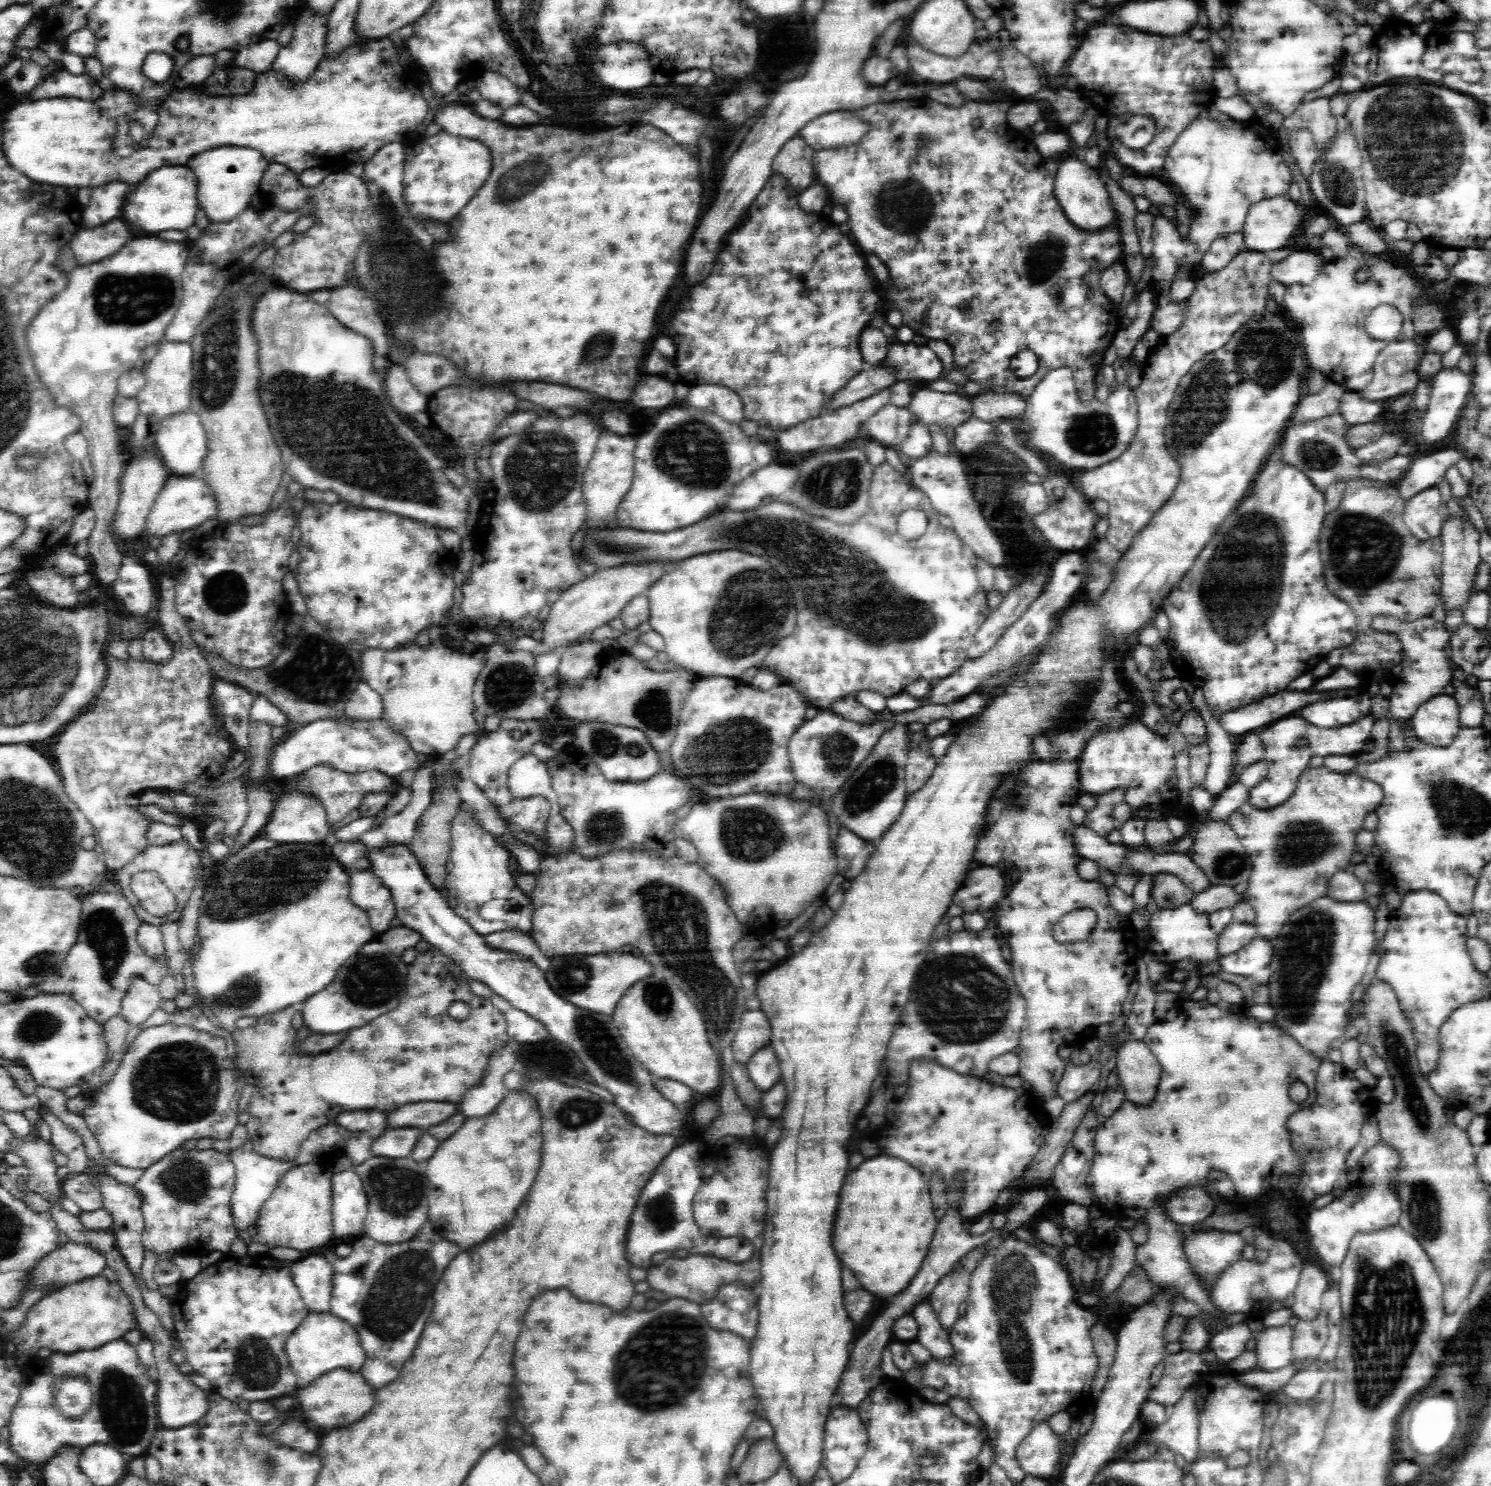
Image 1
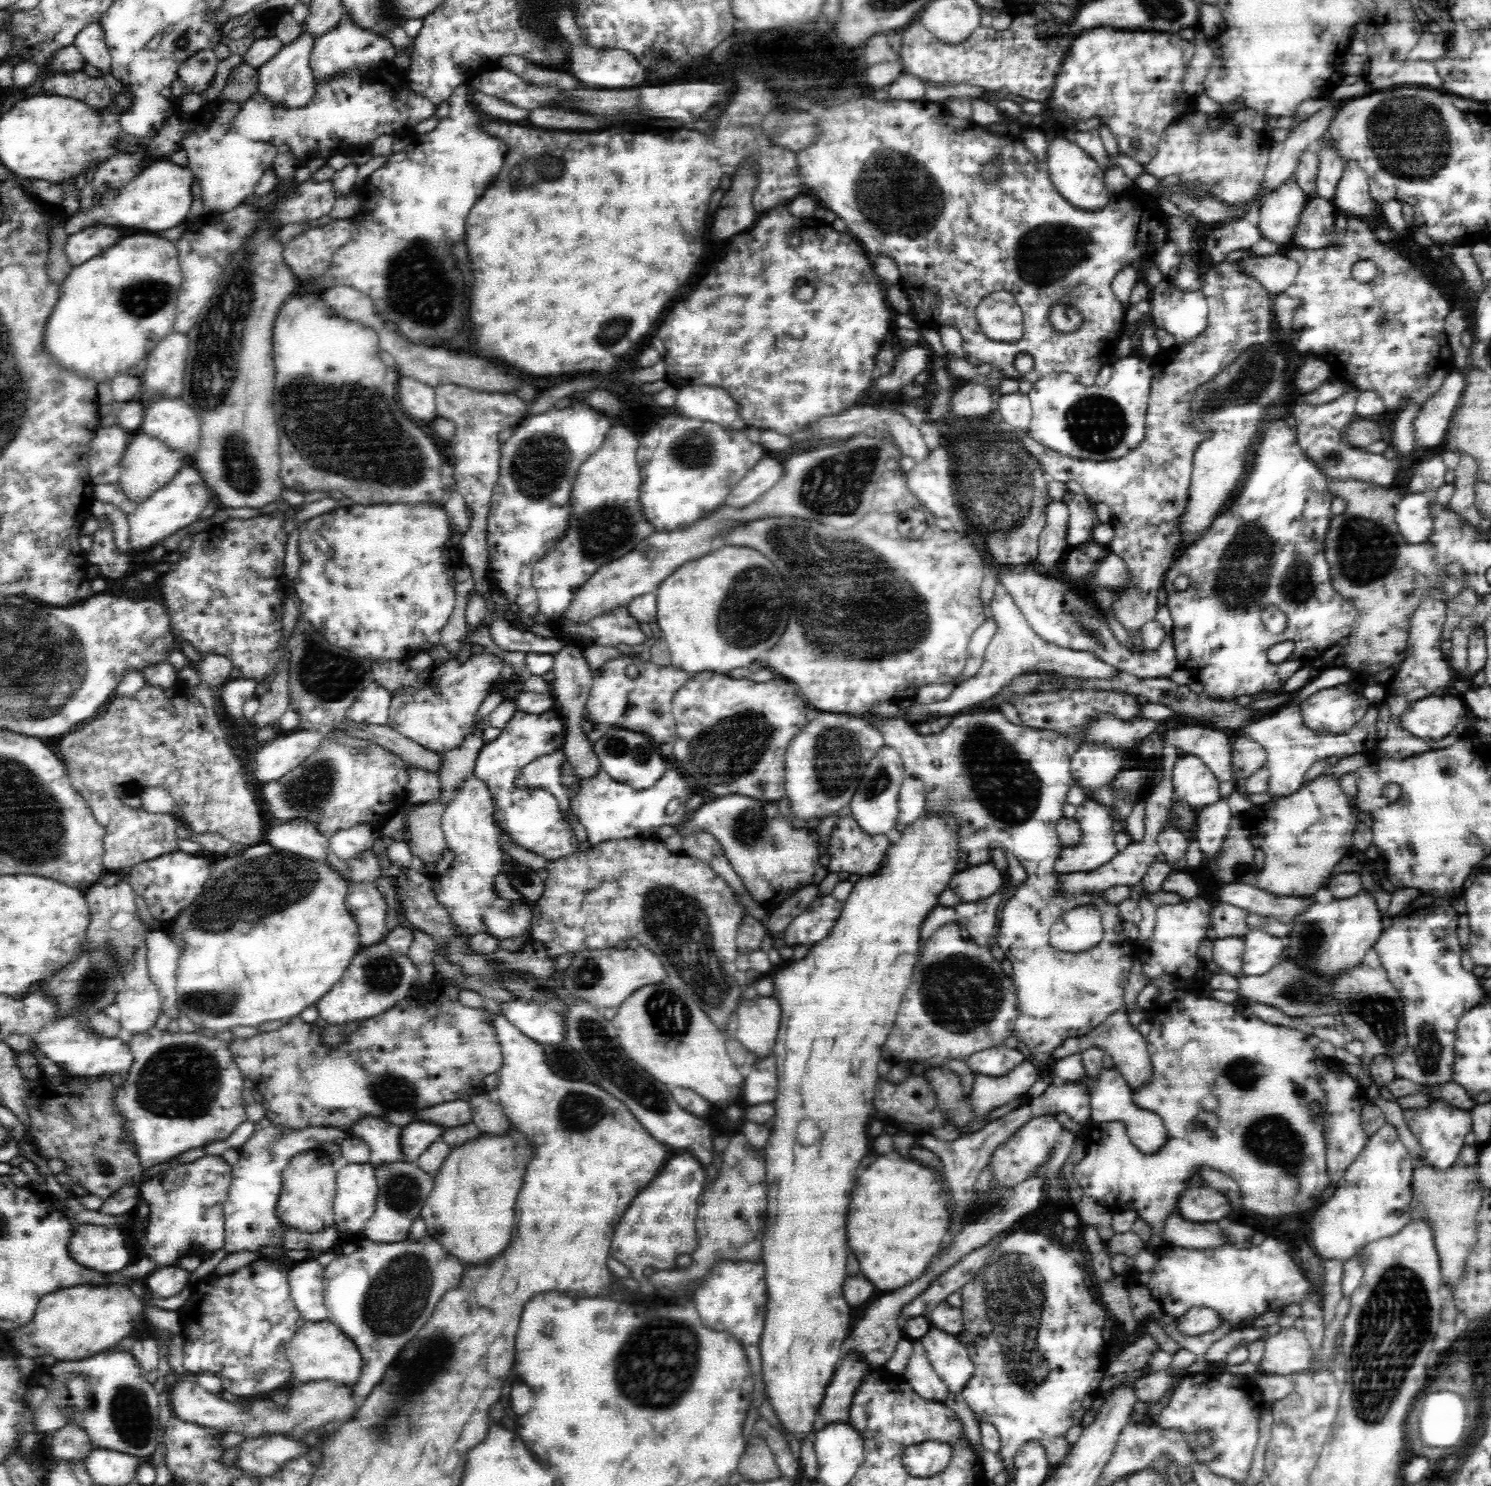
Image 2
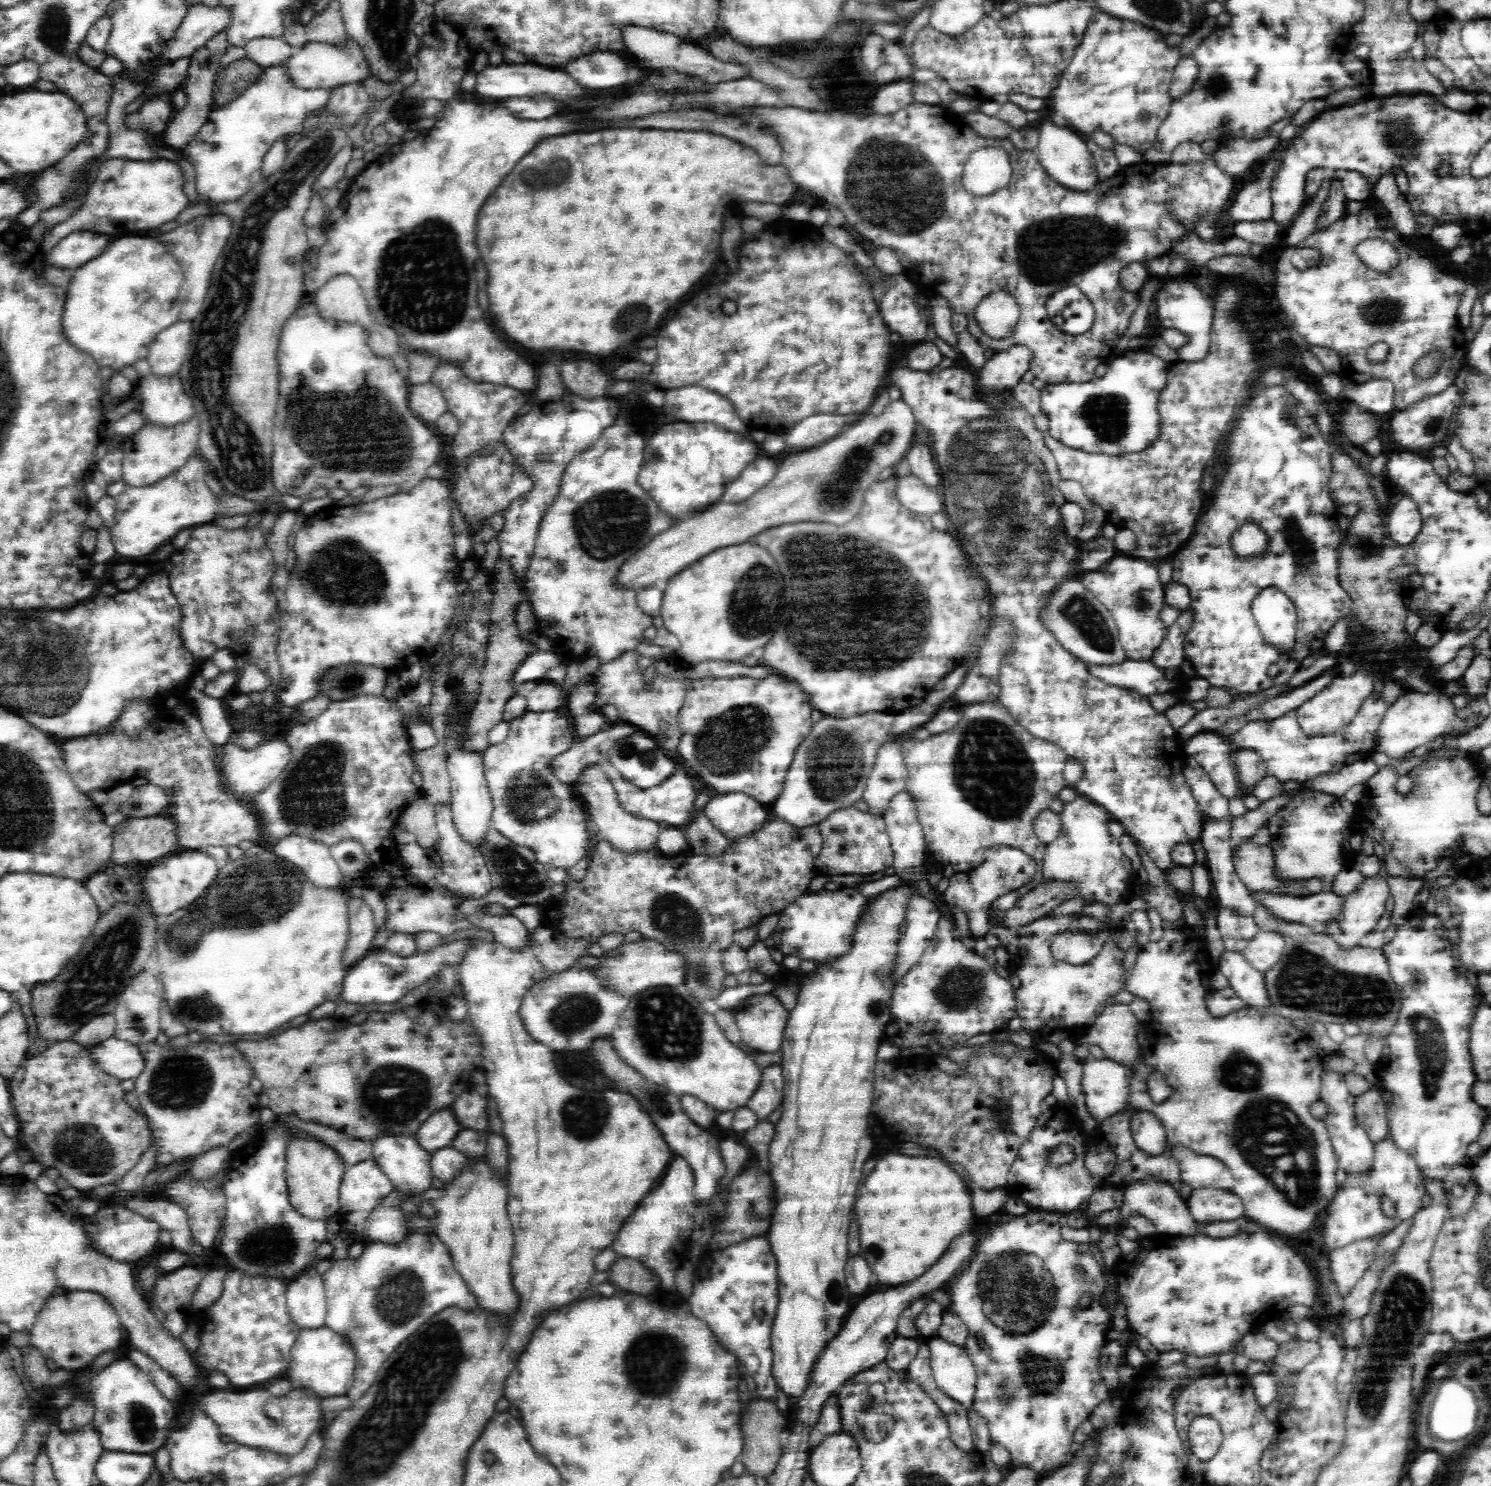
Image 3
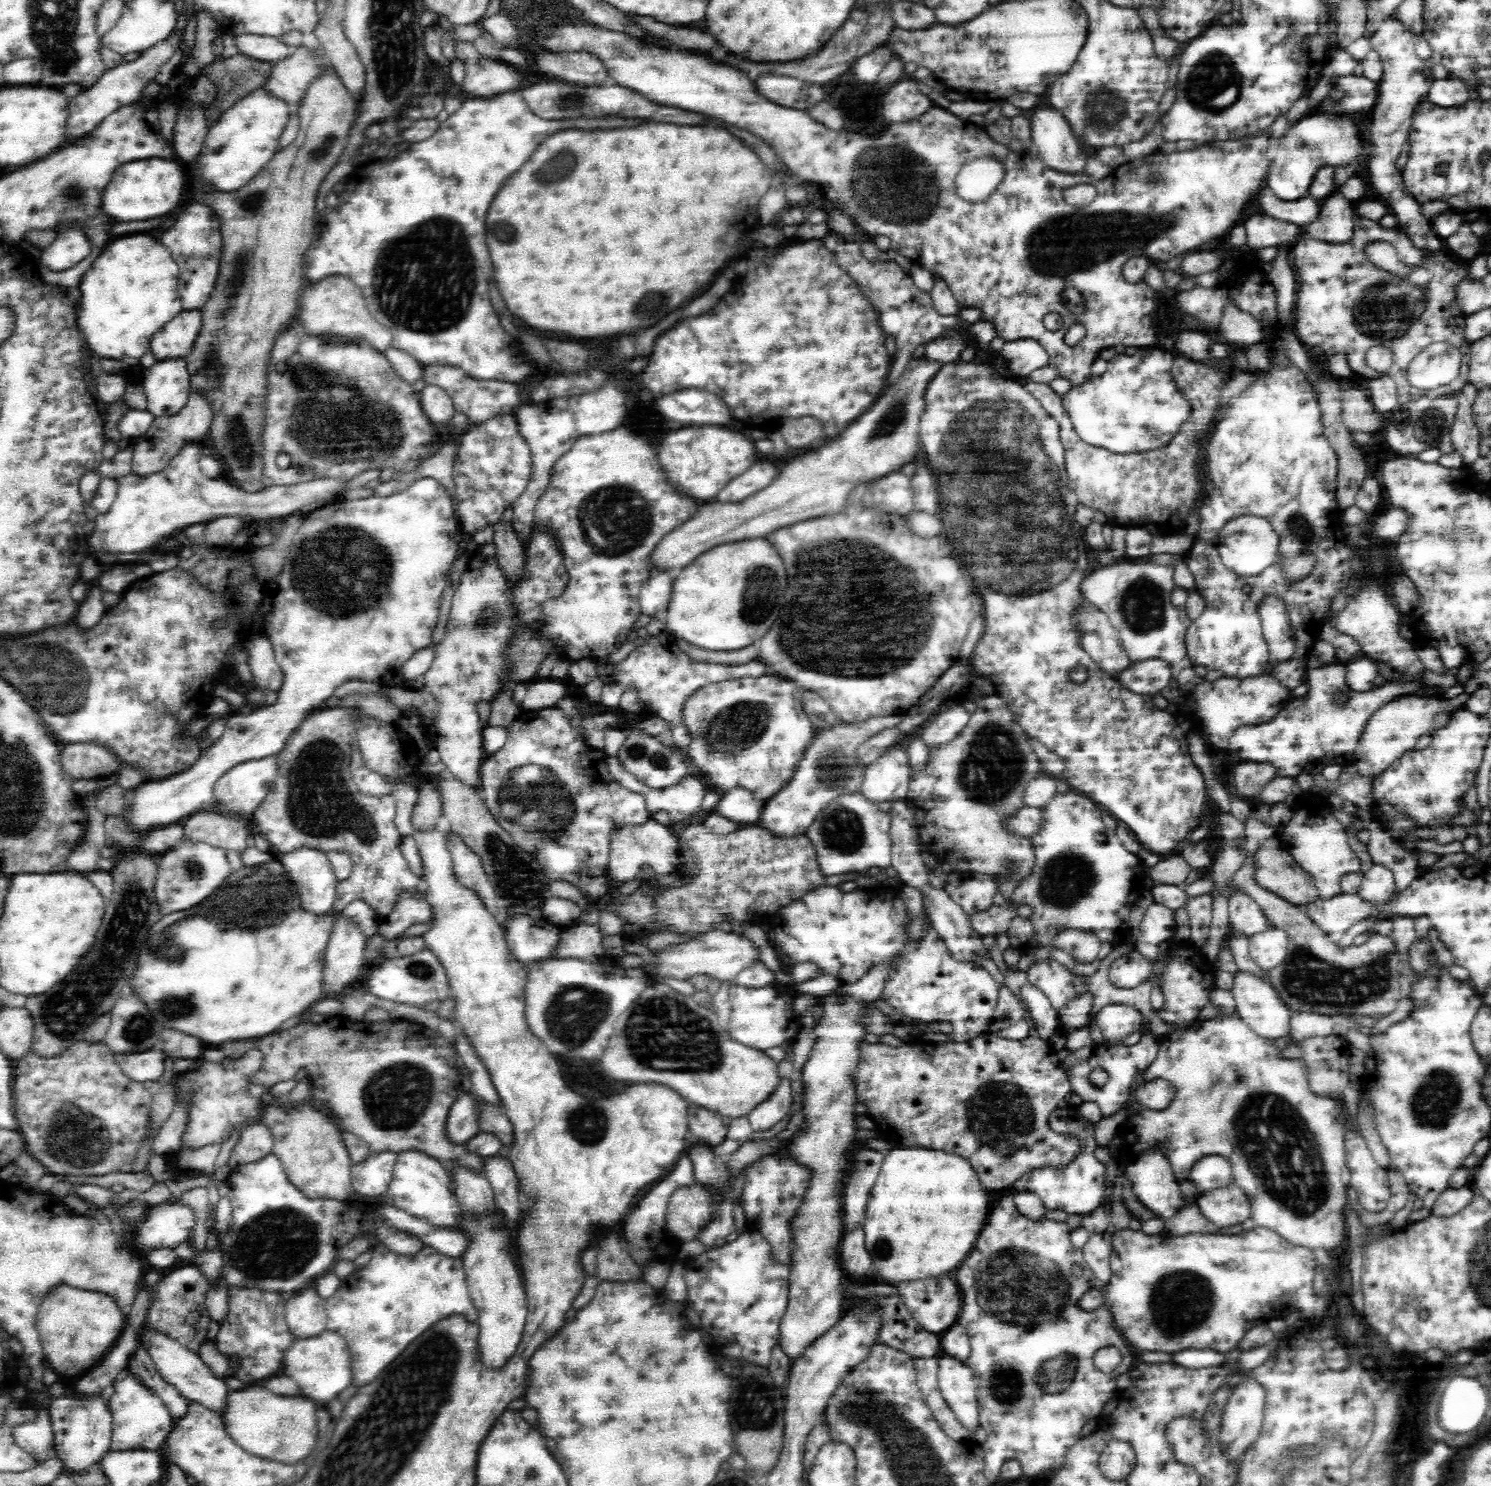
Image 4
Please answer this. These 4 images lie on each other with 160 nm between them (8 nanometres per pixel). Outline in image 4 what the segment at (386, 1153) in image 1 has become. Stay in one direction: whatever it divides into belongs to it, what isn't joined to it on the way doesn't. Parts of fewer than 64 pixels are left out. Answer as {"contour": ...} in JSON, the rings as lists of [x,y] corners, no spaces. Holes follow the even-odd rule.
{"contour":[[[462,1092],[452,1102],[446,1116],[446,1137],[454,1143],[466,1143],[479,1133],[478,1101]]]}

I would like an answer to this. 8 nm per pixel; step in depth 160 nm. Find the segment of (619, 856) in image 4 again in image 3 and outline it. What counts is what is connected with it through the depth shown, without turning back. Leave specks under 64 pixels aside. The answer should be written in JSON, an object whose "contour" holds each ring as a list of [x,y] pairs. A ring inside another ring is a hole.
{"contour":[[[600,763],[588,764],[578,774],[574,786],[585,798],[585,802],[589,804],[590,815],[592,815],[594,823],[598,825],[598,834],[601,838],[609,840],[609,843],[620,852],[638,852],[638,850],[654,850],[654,848],[657,848],[656,840],[661,831],[659,824],[652,820],[635,818],[620,807],[616,791],[614,791],[614,787],[612,787],[612,783],[608,780],[606,774],[603,773]]]}

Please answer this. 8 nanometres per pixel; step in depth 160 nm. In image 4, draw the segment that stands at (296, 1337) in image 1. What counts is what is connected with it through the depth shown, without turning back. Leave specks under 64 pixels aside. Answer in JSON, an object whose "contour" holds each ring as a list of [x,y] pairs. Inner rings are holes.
{"contour":[[[328,1329],[318,1336],[296,1339],[283,1358],[283,1373],[294,1379],[300,1389],[300,1395],[318,1400],[318,1404],[328,1403],[338,1394],[352,1385],[351,1354],[345,1338]]]}

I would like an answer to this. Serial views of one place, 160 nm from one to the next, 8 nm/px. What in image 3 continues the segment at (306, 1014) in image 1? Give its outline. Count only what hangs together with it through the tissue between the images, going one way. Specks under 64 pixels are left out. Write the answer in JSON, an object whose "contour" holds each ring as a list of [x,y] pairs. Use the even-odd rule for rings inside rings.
{"contour":[[[452,940],[447,945],[439,944],[427,953],[414,953],[407,958],[396,956],[384,948],[371,950],[364,959],[347,968],[338,998],[334,1002],[363,1006],[398,1002],[410,990],[414,990],[416,986],[422,986],[427,978],[432,978],[442,967],[456,966],[460,960],[466,958],[466,950],[469,950],[470,946],[471,942],[467,940]]]}

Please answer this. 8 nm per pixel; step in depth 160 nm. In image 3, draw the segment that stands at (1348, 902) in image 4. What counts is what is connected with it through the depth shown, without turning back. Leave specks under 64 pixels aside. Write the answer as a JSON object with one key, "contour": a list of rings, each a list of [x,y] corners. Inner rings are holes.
{"contour":[[[1331,890],[1310,896],[1292,896],[1291,894],[1250,891],[1250,897],[1260,905],[1286,922],[1298,923],[1322,932],[1324,924],[1338,916],[1342,908],[1342,897]]]}

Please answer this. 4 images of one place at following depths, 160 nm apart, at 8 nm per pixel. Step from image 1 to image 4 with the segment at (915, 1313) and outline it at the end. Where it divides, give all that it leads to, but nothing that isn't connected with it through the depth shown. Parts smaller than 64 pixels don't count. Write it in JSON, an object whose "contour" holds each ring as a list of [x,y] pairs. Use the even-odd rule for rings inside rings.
{"contour":[[[945,1353],[938,1355],[937,1385],[955,1417],[967,1430],[979,1426],[977,1386],[971,1368]]]}

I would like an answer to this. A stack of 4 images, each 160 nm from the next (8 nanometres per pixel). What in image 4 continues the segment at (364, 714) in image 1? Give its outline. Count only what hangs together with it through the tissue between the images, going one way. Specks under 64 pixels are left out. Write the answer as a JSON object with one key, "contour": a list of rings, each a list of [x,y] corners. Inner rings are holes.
{"contour":[[[327,708],[316,711],[306,721],[300,722],[296,730],[290,732],[286,745],[277,755],[278,774],[274,779],[272,790],[266,794],[264,801],[254,810],[254,820],[262,837],[266,838],[280,854],[290,853],[302,846],[314,848],[324,853],[330,850],[347,853],[353,862],[353,869],[348,878],[337,884],[335,901],[331,910],[340,914],[345,906],[354,900],[365,900],[380,920],[393,910],[394,902],[402,890],[414,890],[421,885],[417,874],[406,864],[399,846],[400,833],[393,822],[397,806],[393,794],[386,796],[366,796],[357,788],[352,779],[350,768],[351,745],[356,743],[362,753],[364,766],[382,774],[390,785],[406,782],[418,790],[423,781],[419,768],[421,754],[410,735],[403,734],[398,723],[383,722],[378,718],[366,717],[360,708]],[[351,709],[358,711],[358,717],[352,718]]]}

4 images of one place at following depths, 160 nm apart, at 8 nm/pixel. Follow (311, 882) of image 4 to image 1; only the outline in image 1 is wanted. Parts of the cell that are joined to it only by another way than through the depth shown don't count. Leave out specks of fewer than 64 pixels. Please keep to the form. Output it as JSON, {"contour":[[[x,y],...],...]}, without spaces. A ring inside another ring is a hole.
{"contour":[[[290,793],[276,798],[263,835],[276,842],[322,842],[329,832],[325,806],[309,793]]]}

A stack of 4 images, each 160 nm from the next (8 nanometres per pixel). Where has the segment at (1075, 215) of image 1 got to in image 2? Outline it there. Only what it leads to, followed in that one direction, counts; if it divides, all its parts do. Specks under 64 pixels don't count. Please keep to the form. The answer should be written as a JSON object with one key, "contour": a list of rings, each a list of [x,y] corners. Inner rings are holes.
{"contour":[[[1054,138],[1048,145],[1047,169],[1054,188],[1077,210],[1094,212],[1102,210],[1110,202],[1110,192],[1104,185],[1104,170],[1090,158],[1078,143],[1068,142],[1066,138]]]}

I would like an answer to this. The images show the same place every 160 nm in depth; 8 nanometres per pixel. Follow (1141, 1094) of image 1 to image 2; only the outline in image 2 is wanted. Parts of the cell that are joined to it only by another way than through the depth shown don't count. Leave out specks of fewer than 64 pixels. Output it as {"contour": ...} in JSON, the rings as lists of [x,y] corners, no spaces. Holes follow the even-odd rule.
{"contour":[[[1122,1006],[1114,1011],[1100,1026],[1094,1027],[1088,1034],[1081,1037],[1067,1038],[1053,1052],[1055,1058],[1061,1059],[1071,1054],[1084,1052],[1087,1048],[1097,1046],[1113,1058],[1114,1068],[1124,1077],[1124,1081],[1132,1087],[1132,1090],[1140,1089],[1150,1082],[1153,1066],[1151,1066],[1150,1053],[1144,1036],[1140,1035],[1137,1027],[1130,1025],[1126,1015],[1126,1007]]]}

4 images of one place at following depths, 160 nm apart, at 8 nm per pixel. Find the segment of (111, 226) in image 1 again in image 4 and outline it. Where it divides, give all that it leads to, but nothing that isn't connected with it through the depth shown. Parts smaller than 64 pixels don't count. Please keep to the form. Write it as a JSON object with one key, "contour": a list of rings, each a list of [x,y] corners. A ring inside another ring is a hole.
{"contour":[[[68,230],[57,234],[57,238],[40,250],[38,263],[52,272],[69,270],[90,256],[92,243],[80,230]]]}

